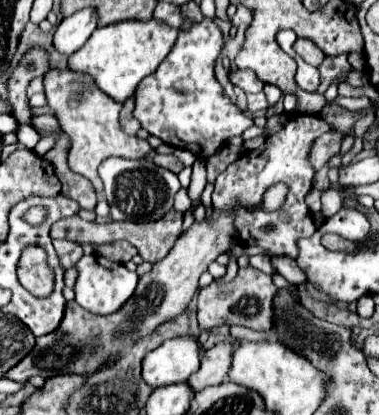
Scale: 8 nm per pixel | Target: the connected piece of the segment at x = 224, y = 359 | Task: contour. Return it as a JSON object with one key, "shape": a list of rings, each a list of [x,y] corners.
{"shape":[[[218,343],[212,349],[204,351],[202,365],[194,375],[190,375],[188,385],[194,391],[202,391],[204,387],[210,387],[210,385],[220,385],[230,371],[232,353],[234,353],[232,343]]]}

